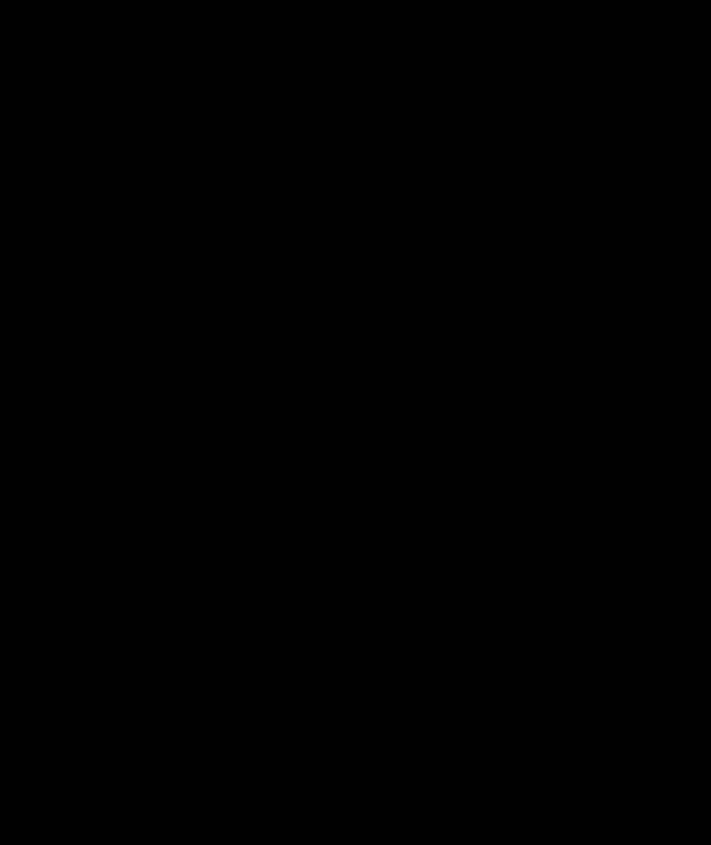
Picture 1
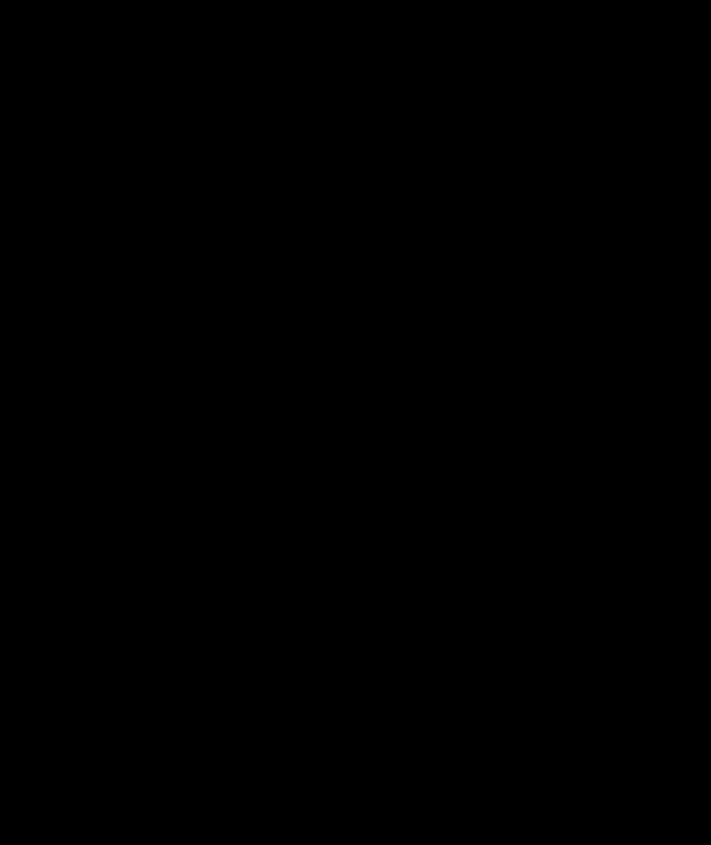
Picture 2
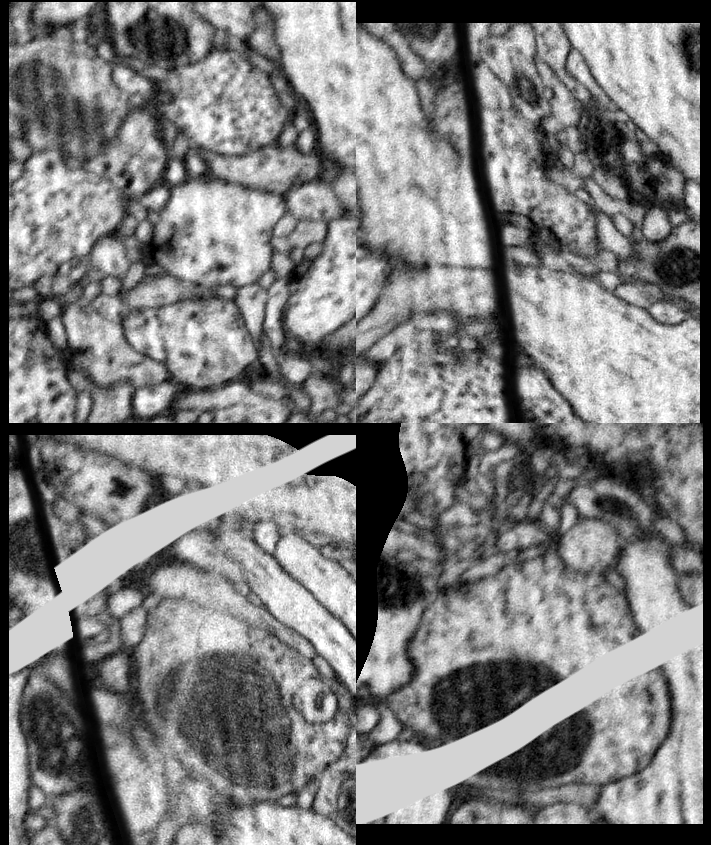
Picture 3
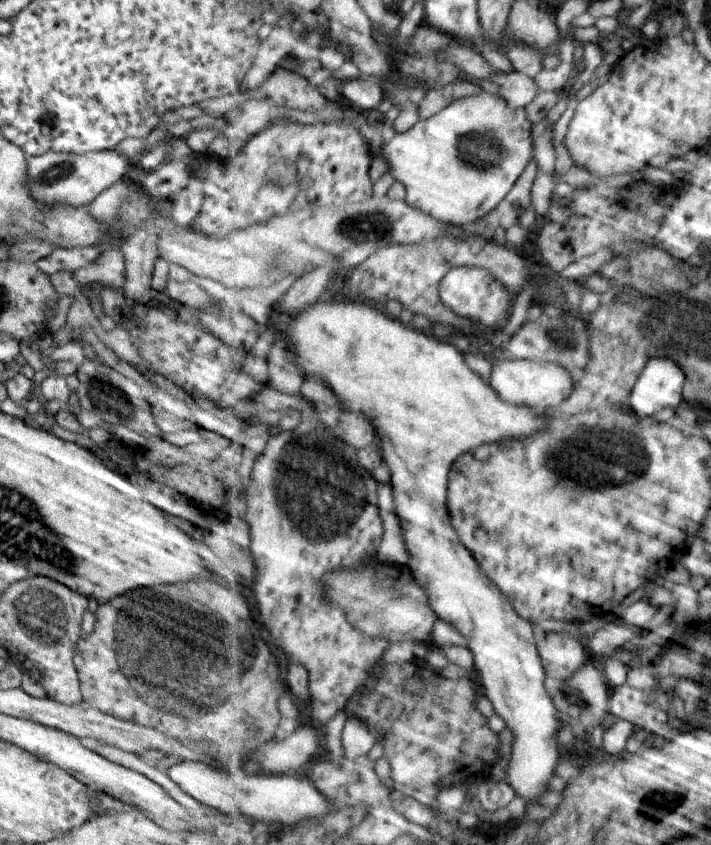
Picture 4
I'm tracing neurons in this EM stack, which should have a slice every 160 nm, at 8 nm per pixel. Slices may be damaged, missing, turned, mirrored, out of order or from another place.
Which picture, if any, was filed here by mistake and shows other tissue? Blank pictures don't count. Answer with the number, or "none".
none

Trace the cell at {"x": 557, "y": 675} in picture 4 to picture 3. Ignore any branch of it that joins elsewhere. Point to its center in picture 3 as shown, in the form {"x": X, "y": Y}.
{"x": 589, "y": 545}

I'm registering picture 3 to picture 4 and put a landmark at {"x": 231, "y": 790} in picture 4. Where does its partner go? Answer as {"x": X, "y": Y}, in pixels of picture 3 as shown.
{"x": 223, "y": 551}

